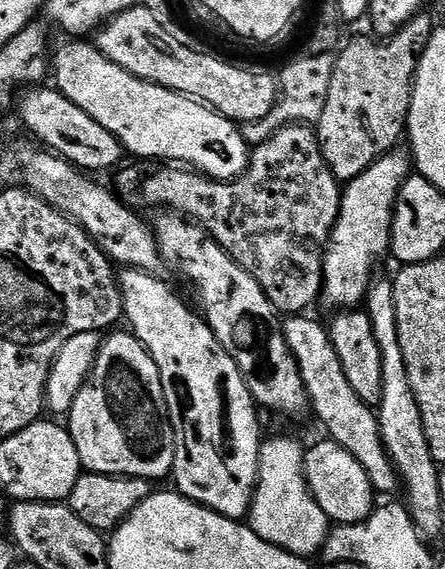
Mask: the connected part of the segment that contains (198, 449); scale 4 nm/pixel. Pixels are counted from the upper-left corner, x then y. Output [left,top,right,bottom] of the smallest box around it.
[119,267,263,521]

